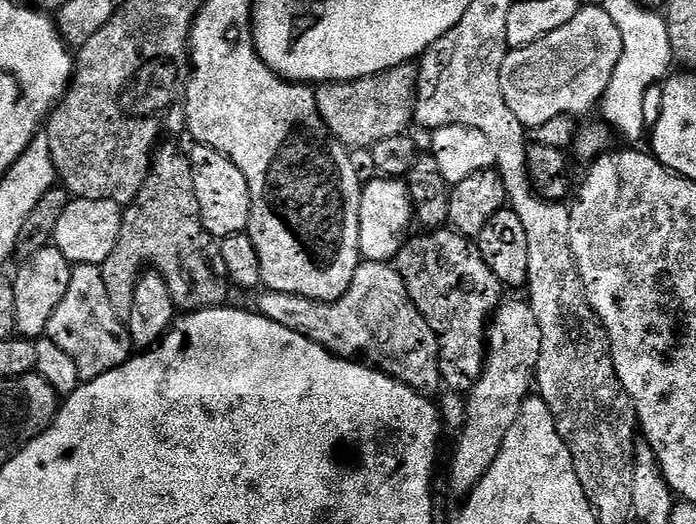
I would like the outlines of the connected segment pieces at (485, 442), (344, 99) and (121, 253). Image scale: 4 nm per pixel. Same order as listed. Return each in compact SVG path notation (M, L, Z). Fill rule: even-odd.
M505 299L496 309L486 333L484 369L472 391L467 393L464 425L452 452L452 465L448 468L448 488L459 498L466 498L486 478L486 470L494 466L494 458L514 426L520 407L529 399L536 378L536 363L540 357L542 334L534 318L534 310L527 299Z
M415 63L394 66L373 76L363 76L357 80L332 80L315 89L318 114L330 130L330 134L345 148L370 150L386 138L405 135L408 123L413 123L416 115L416 87L420 77Z
M163 144L159 145L155 153L152 169L148 172L142 190L134 197L131 204L123 209L124 222L118 238L118 246L114 246L114 254L110 254L110 258L106 258L106 262L100 268L102 280L106 282L106 295L114 305L114 314L118 314L118 318L125 322L132 313L136 284L147 268L160 272L166 278L166 286L170 286L170 294L181 313L222 308L229 303L230 281L224 275L219 243L216 237L208 233L206 226L202 226L198 198L194 194L192 161L185 153L183 156L174 145Z

